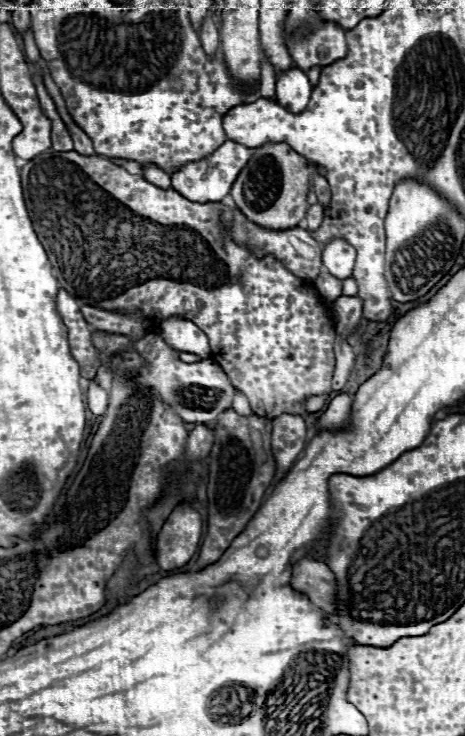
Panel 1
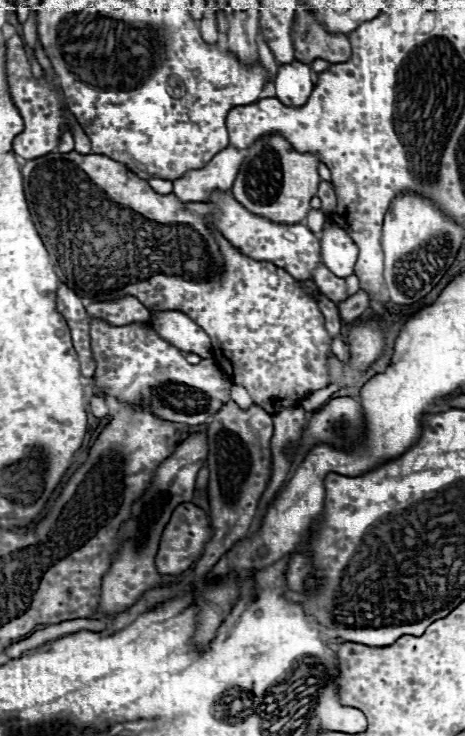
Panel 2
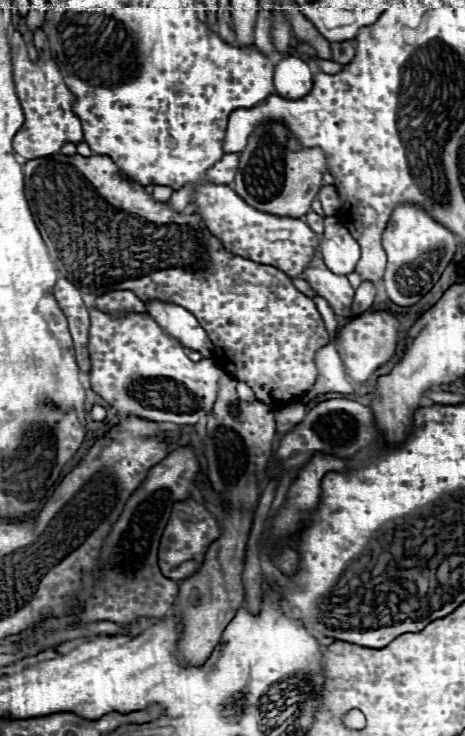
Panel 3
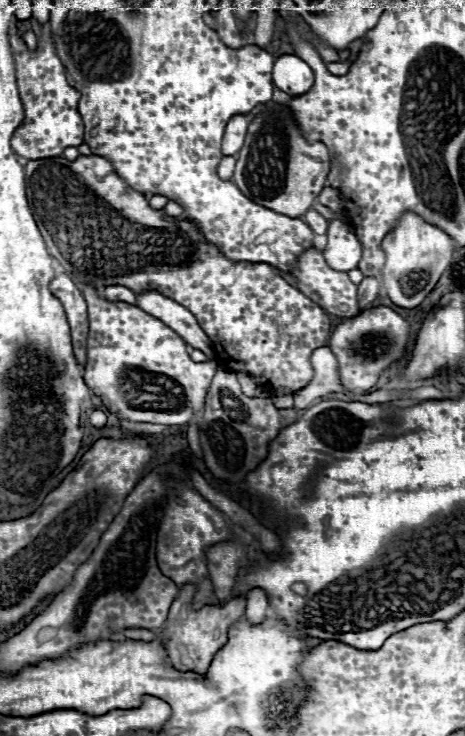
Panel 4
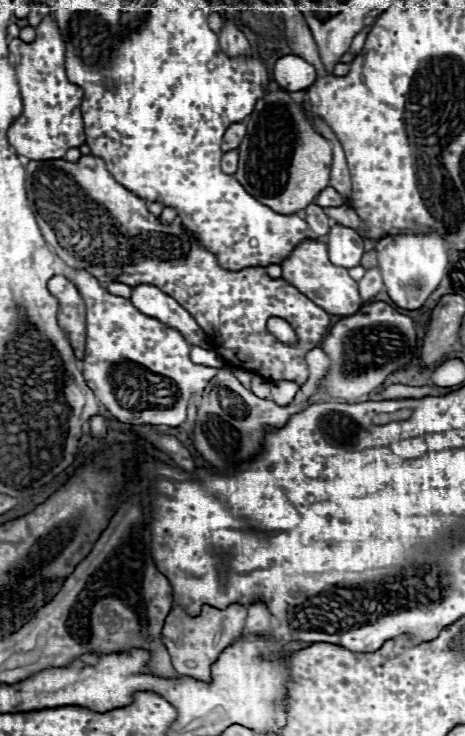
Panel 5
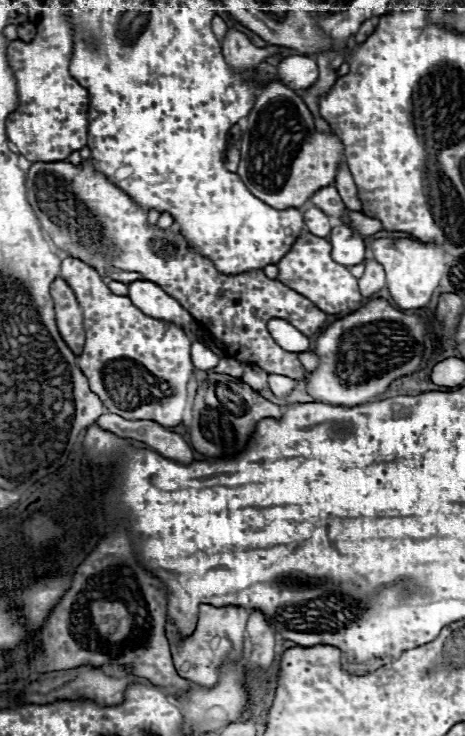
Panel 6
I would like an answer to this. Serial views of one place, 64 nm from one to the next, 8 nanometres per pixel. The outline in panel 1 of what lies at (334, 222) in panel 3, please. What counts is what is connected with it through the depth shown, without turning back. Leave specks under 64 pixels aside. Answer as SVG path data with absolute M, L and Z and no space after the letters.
M332 238L328 244L324 244L322 250L322 264L326 266L326 270L340 278L346 280L352 276L352 268L354 268L354 260L356 260L356 250L340 238Z

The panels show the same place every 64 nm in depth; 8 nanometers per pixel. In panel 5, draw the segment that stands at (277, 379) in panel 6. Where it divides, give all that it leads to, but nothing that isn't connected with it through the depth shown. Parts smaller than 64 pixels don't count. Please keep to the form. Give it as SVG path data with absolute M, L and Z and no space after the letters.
M272 380L270 386L272 386L272 398L278 406L288 406L294 400L296 392L300 390L298 384L292 384L288 380Z

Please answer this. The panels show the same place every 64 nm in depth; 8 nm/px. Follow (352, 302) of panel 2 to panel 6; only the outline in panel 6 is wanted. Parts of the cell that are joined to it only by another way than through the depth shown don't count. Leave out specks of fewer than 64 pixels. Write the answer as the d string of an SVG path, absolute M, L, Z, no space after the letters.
M366 260L366 270L360 278L360 292L362 296L372 296L374 292L378 292L380 288L386 286L386 278L384 278L384 268L376 262L376 260Z

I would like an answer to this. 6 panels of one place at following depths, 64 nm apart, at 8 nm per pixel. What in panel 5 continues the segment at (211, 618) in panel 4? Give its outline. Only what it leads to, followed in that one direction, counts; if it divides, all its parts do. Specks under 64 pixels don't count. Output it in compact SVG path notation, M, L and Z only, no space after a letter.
M230 604L224 610L204 606L200 616L188 616L182 612L182 608L172 608L162 630L162 640L172 656L176 672L180 676L190 676L200 682L210 682L212 664L232 642L236 642L242 636L244 620L246 620L246 606L242 604Z

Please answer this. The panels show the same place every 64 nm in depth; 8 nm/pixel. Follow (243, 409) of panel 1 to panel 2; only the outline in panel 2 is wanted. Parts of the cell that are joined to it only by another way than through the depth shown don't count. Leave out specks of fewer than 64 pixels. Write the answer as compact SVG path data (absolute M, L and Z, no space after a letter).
M232 386L232 400L240 406L240 408L250 408L252 406L252 398L248 396L246 388L240 388L240 386Z

